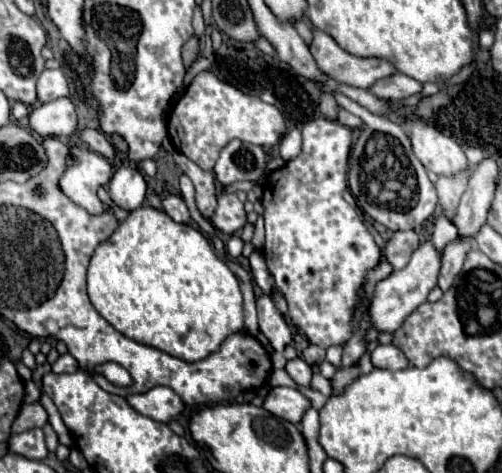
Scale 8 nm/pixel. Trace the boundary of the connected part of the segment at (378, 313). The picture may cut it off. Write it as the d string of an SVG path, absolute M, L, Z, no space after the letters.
M423 242L411 256L411 262L397 272L391 272L387 278L379 280L373 296L369 300L367 306L367 316L369 316L369 324L371 328L379 330L379 332L395 332L403 320L419 306L427 300L429 290L437 284L437 274L439 274L439 266L441 266L441 258L435 252L431 242Z

